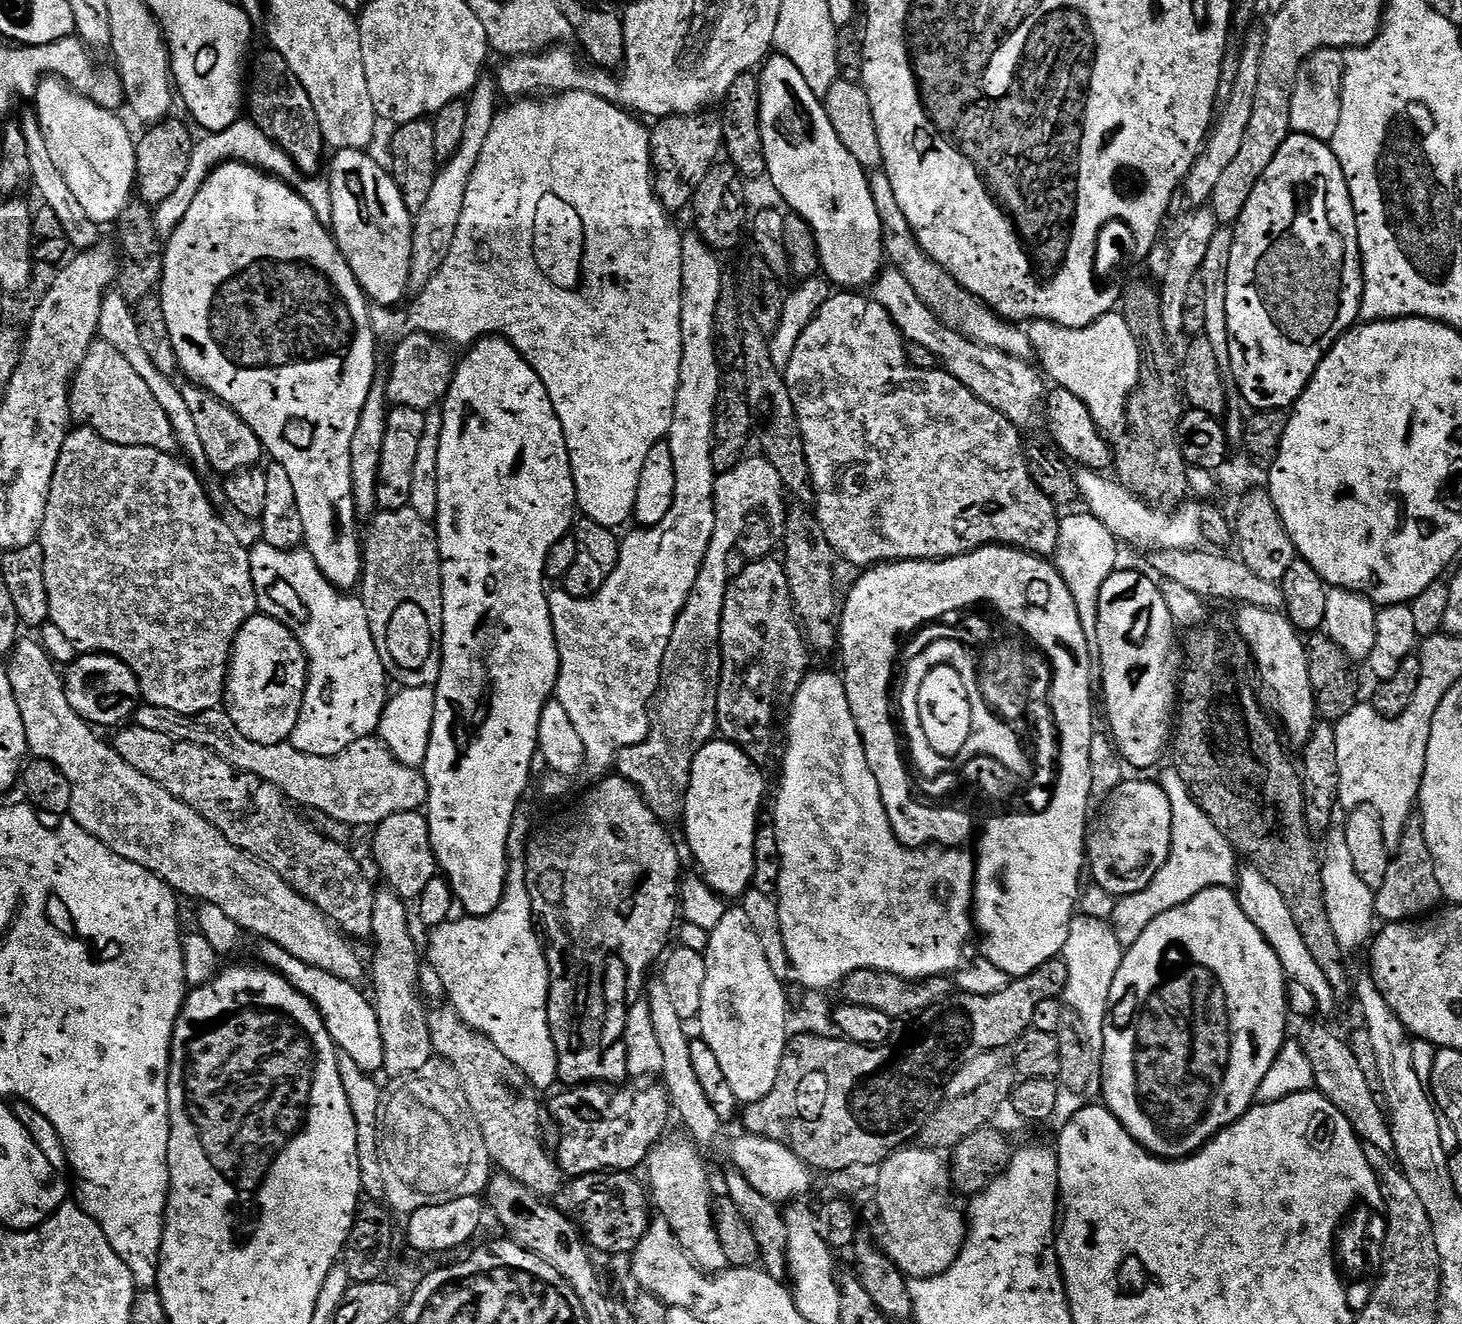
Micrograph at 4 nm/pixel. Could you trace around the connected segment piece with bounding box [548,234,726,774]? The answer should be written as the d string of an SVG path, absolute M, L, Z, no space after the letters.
M695 234L685 235L682 239L682 290L680 291L680 333L682 334L682 362L680 363L680 381L678 382L678 394L676 395L676 401L674 402L674 418L670 422L670 430L668 431L666 442L670 446L670 458L674 458L674 506L670 506L670 514L666 514L666 518L662 518L662 522L658 522L658 526L653 528L646 528L643 530L635 530L628 537L623 537L620 546L620 561L618 566L614 570L614 574L610 574L610 578L606 578L606 586L602 586L602 590L598 590L598 594L592 597L591 600L576 600L570 594L566 594L563 590L554 590L548 592L548 605L550 606L550 618L552 619L552 625L554 626L554 638L556 639L556 645L558 646L558 658L560 659L560 673L556 679L556 691L554 698L560 705L566 710L566 715L570 717L570 722L574 722L574 730L578 730L578 738L582 738L582 746L584 747L584 758L587 767L593 768L594 771L604 774L609 771L615 765L616 759L620 756L622 750L627 748L633 748L638 746L643 740L648 737L648 722L650 719L649 708L655 701L656 694L660 690L660 671L662 670L662 662L664 661L664 655L666 654L666 646L670 646L670 636L674 634L674 626L678 622L678 618L682 614L682 610L686 606L686 598L690 598L690 590L694 590L694 582L698 582L698 570L702 570L702 562L706 558L706 550L710 546L710 538L714 534L714 486L716 485L716 478L718 473L714 470L714 462L712 461L712 441L716 434L716 403L718 402L718 390L720 389L720 378L722 375L722 365L719 360L716 359L716 332L714 331L714 306L718 306L718 298L720 297L720 291L722 286L726 283L726 276L720 273L720 260L721 257L717 253L713 252L699 236Z

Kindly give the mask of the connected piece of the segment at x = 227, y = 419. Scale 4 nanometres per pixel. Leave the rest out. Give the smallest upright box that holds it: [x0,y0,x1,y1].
[180,383,266,478]

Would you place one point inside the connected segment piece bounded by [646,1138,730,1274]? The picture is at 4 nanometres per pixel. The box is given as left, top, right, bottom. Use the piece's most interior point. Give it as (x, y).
(678, 1184)

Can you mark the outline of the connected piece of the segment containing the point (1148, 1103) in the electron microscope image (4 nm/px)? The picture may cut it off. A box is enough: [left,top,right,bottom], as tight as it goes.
[1098,888,1290,1160]

